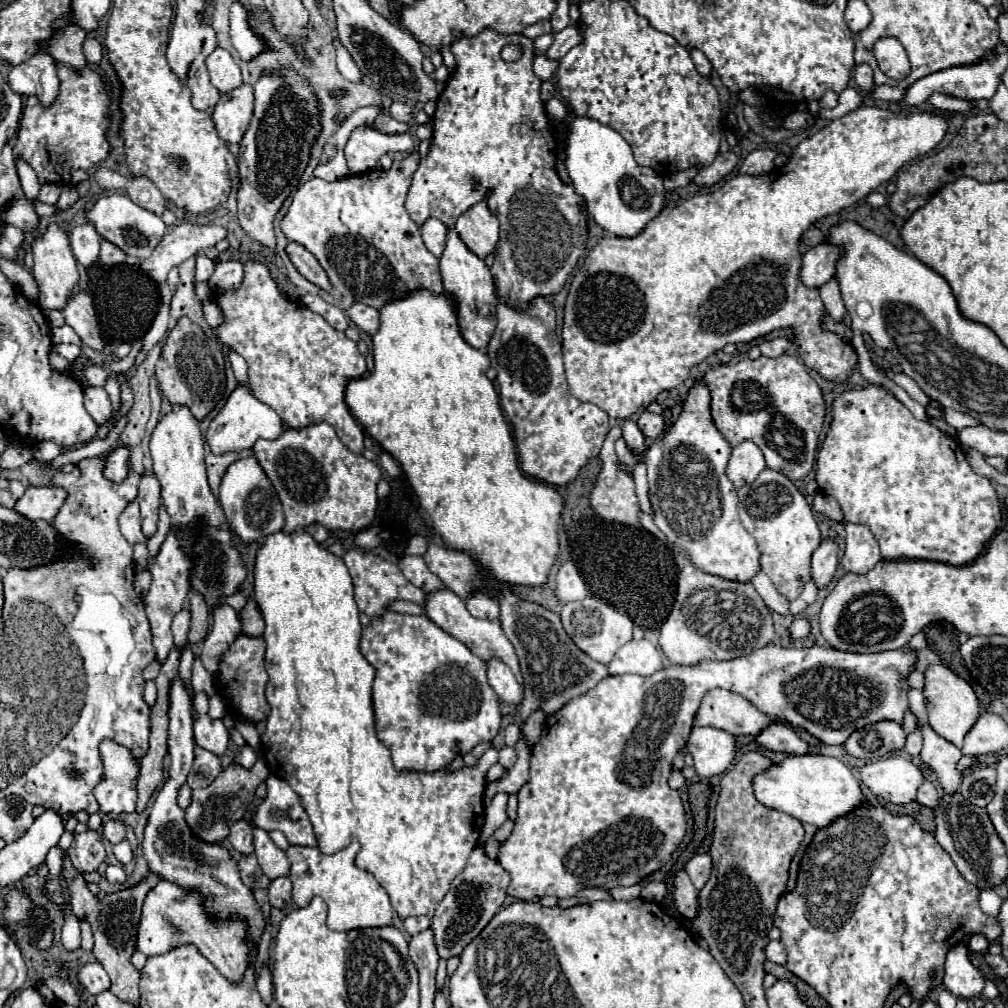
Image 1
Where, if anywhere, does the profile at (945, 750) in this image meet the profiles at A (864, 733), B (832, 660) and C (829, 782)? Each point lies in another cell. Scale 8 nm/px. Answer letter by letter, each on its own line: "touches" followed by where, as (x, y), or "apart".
A: touches (903, 729)
B: touches (903, 714)
C: apart

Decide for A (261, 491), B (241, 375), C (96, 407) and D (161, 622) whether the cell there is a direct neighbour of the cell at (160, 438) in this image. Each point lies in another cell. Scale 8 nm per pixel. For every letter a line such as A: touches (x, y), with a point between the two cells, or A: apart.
A: touches (225, 515)
B: apart
C: apart
D: touches (185, 555)

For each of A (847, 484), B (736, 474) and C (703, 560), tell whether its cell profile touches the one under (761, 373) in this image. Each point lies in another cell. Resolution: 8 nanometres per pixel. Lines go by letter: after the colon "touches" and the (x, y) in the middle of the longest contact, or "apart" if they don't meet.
A: touches (815, 458)
B: touches (757, 447)
C: touches (711, 414)

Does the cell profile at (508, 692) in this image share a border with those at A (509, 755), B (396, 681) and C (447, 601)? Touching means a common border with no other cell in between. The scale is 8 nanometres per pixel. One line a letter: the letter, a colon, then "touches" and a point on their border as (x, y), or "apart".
A: apart
B: touches (489, 683)
C: touches (508, 666)

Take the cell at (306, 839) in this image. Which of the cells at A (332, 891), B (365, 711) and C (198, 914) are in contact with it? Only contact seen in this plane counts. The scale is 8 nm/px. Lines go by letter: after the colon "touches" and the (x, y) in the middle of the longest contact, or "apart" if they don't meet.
A: touches (303, 845)
B: touches (301, 804)
C: apart

